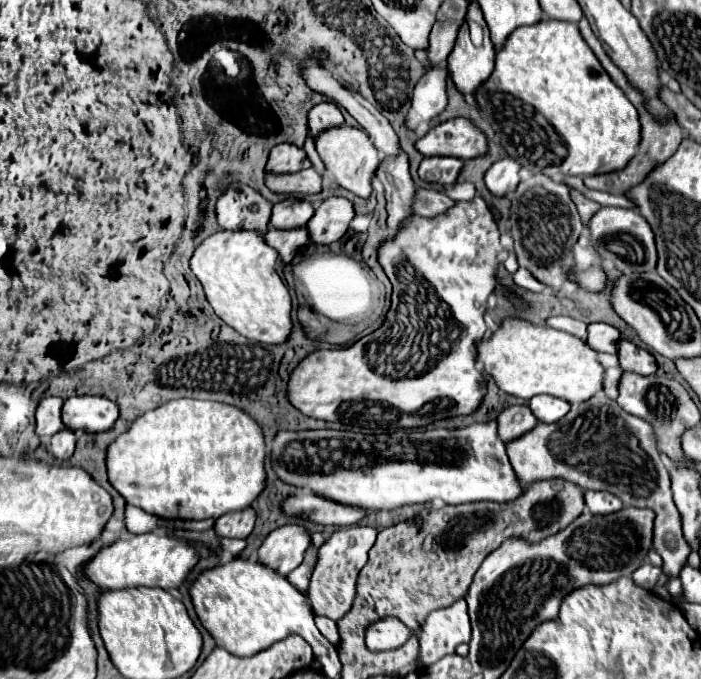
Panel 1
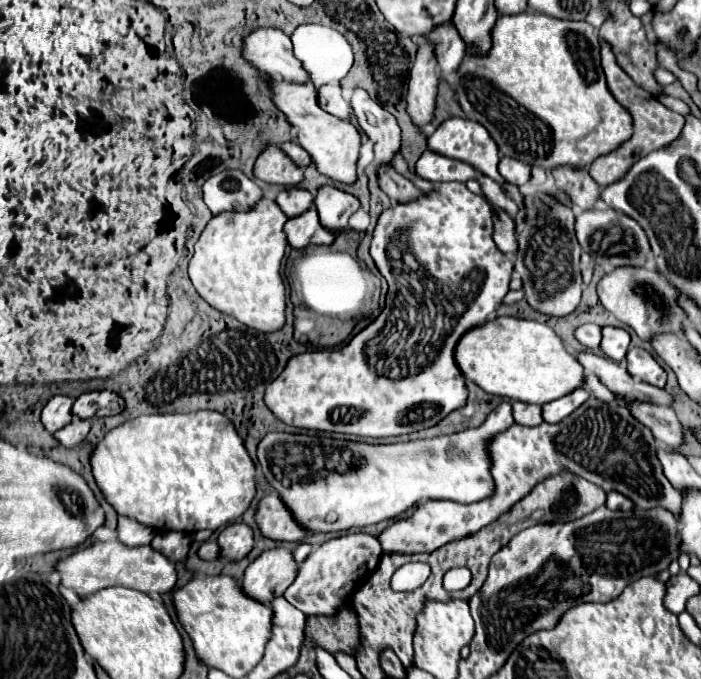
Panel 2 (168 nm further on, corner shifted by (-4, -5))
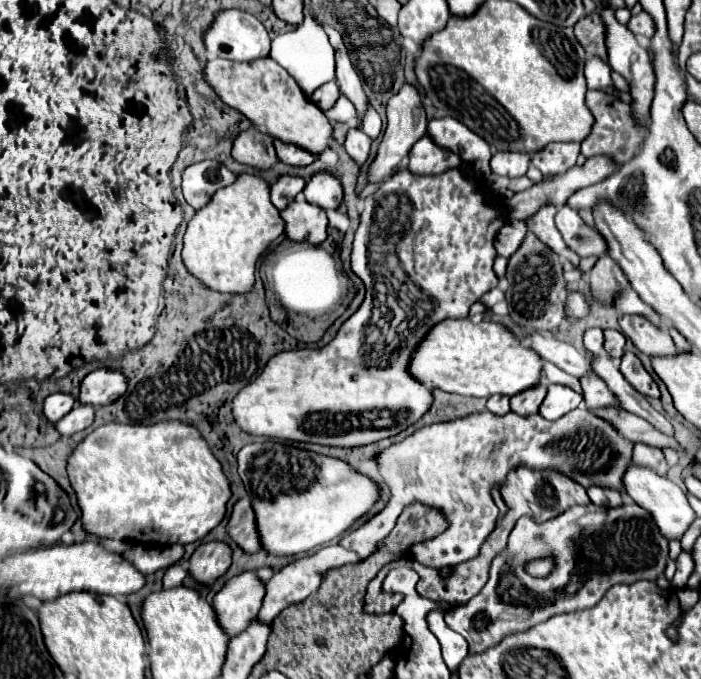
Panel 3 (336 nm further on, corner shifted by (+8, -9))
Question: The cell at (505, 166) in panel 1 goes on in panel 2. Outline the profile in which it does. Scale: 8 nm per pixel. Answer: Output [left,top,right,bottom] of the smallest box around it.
[498,158,530,186]

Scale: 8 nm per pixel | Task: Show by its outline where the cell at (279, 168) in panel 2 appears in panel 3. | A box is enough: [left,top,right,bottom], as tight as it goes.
[232,128,278,170]

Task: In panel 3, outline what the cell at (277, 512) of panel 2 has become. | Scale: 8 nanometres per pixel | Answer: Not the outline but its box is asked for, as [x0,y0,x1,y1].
[226,496,260,554]

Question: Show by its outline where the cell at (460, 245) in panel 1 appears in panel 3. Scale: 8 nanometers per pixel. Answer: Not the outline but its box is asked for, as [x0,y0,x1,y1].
[232,168,506,448]

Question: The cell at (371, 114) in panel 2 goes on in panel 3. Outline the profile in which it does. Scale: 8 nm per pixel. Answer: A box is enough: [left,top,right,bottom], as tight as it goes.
[316,20,366,128]

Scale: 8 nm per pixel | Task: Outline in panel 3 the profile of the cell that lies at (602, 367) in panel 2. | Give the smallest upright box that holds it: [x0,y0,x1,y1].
[526,332,592,378]

